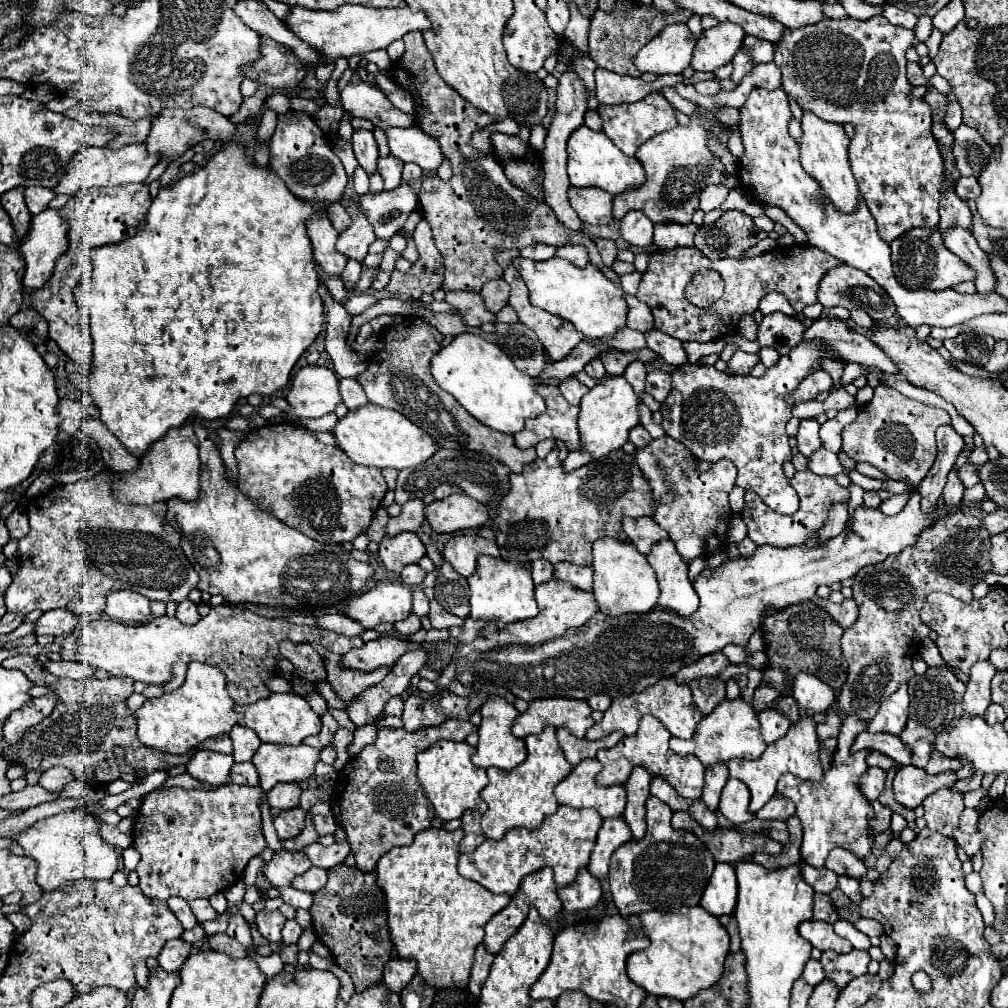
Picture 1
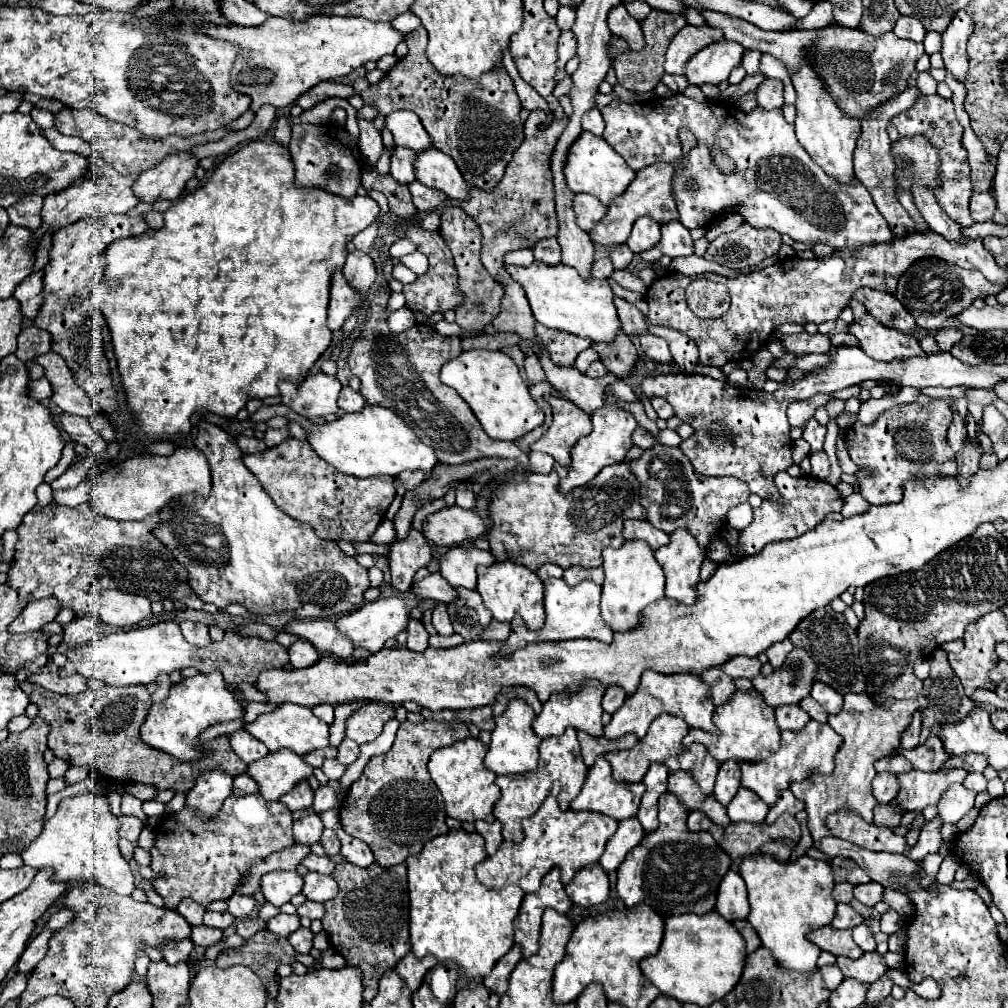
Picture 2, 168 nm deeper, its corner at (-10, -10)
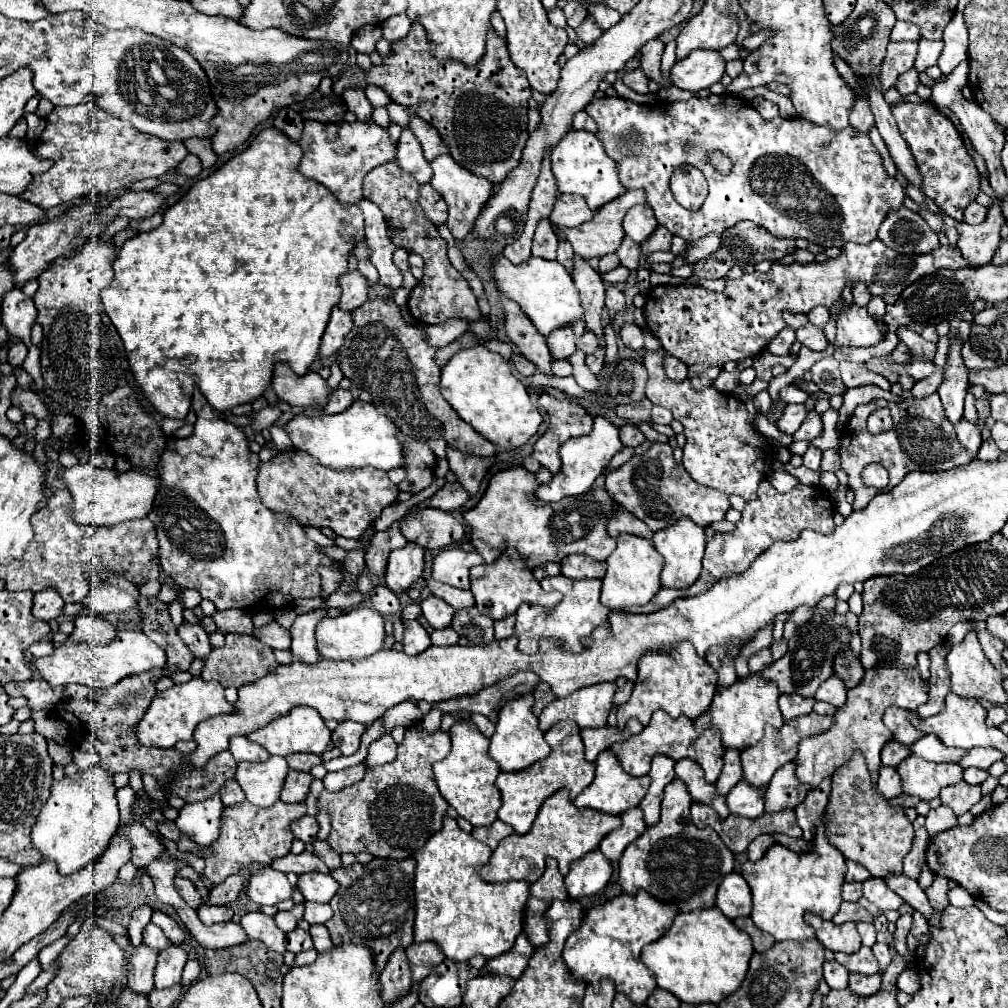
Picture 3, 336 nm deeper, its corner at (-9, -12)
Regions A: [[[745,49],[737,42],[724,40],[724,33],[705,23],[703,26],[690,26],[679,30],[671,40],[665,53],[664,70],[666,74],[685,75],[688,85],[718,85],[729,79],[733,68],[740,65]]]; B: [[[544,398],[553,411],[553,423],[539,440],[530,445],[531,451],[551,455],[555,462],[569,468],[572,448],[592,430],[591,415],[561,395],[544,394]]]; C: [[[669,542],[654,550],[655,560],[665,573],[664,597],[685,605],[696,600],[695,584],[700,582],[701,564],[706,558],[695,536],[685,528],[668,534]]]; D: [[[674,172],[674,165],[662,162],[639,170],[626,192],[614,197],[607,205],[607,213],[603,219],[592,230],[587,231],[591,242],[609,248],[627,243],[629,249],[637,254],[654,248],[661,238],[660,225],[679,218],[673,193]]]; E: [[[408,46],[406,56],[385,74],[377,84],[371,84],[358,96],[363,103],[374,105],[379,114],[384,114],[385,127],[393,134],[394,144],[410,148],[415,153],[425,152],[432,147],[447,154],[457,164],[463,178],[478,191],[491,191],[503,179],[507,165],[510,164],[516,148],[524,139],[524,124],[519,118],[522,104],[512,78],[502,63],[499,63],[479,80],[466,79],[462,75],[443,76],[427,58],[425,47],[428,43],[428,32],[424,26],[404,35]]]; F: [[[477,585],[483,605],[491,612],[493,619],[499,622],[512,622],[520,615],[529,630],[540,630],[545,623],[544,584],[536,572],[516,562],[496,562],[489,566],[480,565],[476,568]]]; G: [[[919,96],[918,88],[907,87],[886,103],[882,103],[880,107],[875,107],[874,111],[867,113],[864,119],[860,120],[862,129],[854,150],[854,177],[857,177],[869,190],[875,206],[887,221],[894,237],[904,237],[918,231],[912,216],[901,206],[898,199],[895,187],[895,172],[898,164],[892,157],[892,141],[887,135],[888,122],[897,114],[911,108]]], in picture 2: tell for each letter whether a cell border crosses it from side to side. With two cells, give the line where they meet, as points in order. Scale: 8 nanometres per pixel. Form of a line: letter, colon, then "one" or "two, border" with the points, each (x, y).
A: two, border (723, 39), (709, 43), (699, 49), (685, 63), (684, 74)
B: one
C: one
D: two, border (660, 224), (652, 217), (640, 216), (632, 224), (627, 242)
E: two, border (386, 116), (391, 111), (399, 109), (412, 111), (420, 120), (433, 146)
F: one
G: one

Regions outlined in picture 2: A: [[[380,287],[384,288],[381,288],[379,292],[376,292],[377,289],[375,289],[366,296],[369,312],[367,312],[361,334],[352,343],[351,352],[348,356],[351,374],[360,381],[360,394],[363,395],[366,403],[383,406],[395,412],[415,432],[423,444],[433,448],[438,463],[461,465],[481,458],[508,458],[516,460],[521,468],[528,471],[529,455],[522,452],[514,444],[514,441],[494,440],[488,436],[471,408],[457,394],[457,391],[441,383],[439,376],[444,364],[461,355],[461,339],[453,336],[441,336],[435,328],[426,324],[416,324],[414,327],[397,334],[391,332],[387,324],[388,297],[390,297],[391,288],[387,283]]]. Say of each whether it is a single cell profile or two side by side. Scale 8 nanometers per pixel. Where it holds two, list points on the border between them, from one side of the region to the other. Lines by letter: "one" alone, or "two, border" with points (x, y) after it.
A: one

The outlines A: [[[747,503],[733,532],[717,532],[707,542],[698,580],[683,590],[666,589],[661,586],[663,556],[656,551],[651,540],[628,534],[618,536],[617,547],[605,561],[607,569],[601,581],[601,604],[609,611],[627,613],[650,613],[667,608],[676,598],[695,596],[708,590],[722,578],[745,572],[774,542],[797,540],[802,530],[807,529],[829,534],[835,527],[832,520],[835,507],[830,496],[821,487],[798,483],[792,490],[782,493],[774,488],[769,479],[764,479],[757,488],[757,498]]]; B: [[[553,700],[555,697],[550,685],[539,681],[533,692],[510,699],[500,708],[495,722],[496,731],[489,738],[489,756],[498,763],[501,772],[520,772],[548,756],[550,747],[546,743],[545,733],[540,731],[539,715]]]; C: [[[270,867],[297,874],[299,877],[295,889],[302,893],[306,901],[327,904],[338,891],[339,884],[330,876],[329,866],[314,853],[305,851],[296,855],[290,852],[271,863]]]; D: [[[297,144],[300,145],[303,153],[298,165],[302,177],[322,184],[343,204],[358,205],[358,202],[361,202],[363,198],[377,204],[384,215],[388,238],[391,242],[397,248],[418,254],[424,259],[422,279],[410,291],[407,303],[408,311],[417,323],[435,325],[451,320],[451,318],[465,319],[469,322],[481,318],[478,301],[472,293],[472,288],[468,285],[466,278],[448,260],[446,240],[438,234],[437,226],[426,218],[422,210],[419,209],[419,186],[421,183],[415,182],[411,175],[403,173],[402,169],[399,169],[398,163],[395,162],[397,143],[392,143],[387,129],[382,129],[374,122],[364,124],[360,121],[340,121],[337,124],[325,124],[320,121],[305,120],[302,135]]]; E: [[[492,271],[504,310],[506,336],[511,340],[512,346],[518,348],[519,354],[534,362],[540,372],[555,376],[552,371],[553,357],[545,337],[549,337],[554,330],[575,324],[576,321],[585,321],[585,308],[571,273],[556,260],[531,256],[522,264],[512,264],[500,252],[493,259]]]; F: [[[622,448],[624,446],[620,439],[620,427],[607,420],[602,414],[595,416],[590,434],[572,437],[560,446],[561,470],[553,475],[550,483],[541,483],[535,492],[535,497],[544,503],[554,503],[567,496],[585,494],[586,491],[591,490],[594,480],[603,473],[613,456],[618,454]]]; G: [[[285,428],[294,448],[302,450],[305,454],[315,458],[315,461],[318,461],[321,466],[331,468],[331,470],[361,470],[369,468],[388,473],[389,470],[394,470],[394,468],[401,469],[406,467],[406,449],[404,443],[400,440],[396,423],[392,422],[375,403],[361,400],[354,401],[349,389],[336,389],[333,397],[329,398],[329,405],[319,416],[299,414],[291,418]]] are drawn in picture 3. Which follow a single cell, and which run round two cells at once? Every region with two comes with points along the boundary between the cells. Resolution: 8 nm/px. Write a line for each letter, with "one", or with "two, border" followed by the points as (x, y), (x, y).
A: two, border (662, 586), (646, 604), (634, 605), (624, 610)
B: two, border (531, 693), (533, 697), (531, 711), (538, 717)
C: two, border (329, 873), (307, 871), (299, 877)
D: two, border (394, 161), (386, 161), (376, 165), (362, 179), (361, 189), (363, 197)
E: two, border (499, 291), (507, 294), (517, 303), (533, 326), (544, 337)
F: one
G: two, border (355, 401), (348, 409), (339, 413), (323, 413)

